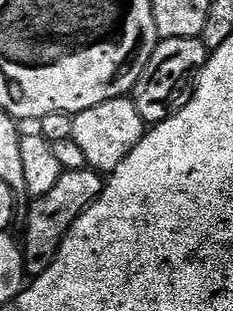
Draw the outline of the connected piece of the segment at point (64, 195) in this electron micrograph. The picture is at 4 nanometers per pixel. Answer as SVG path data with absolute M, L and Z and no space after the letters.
M88 167L81 171L64 171L61 179L45 195L30 202L31 210L27 213L27 238L22 238L21 245L25 250L25 265L28 270L42 271L51 264L52 257L69 235L73 223L103 193L104 174Z

